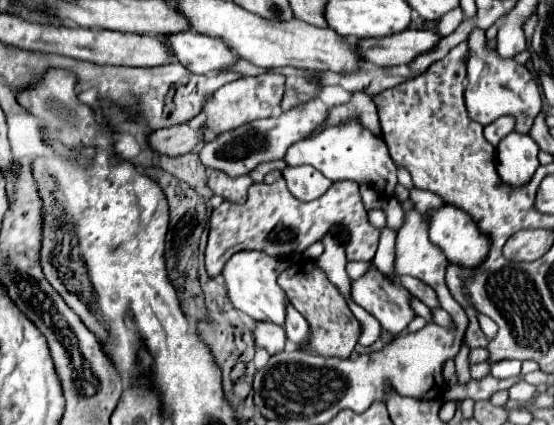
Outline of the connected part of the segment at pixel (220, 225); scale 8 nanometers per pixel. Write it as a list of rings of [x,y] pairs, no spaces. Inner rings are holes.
[[[284,178],[274,180],[272,184],[252,184],[248,188],[248,200],[244,204],[232,204],[222,202],[218,208],[212,210],[210,216],[210,234],[208,244],[204,252],[204,264],[210,278],[220,274],[220,268],[224,268],[226,260],[240,250],[260,250],[268,256],[290,256],[290,254],[302,254],[308,246],[314,242],[320,242],[330,230],[340,232],[346,240],[346,258],[348,260],[372,260],[372,244],[376,240],[364,240],[364,232],[358,228],[358,220],[362,222],[362,216],[356,214],[358,208],[352,208],[348,204],[348,182],[334,182],[328,192],[322,198],[316,198],[312,202],[300,202],[296,200],[288,188]],[[356,242],[360,242],[360,252],[356,250]],[[370,242],[370,250],[366,252],[366,244]]]

